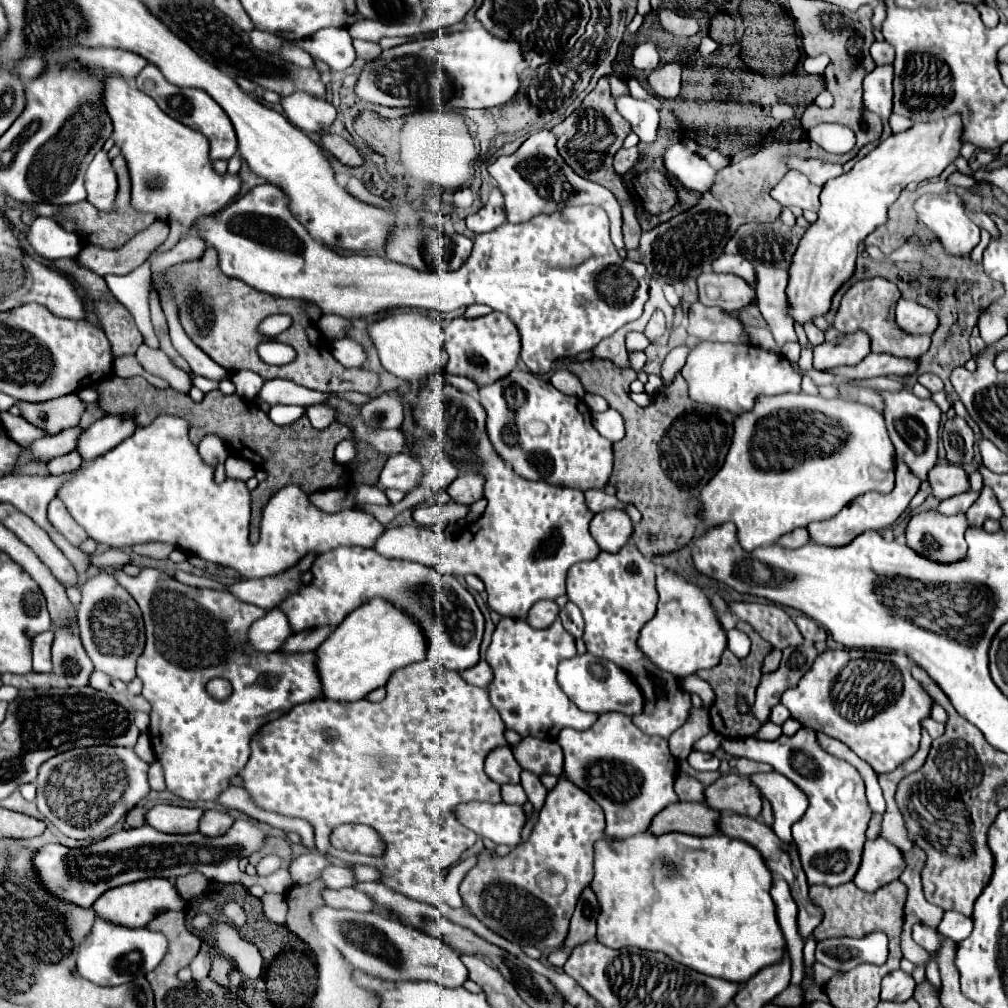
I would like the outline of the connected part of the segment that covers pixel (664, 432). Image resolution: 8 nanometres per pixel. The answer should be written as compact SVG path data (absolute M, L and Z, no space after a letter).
M593 359L567 365L555 361L555 365L575 373L585 391L607 399L607 403L625 419L627 433L621 441L613 443L615 467L609 483L619 489L619 501L631 503L641 511L641 521L633 527L631 535L637 549L653 559L687 545L695 537L697 527L701 527L701 521L695 517L697 495L721 469L729 451L733 415L729 415L729 411L715 411L713 407L693 403L681 375L677 375L673 383L663 385L649 407L639 407L629 397L627 369L617 369L611 361Z

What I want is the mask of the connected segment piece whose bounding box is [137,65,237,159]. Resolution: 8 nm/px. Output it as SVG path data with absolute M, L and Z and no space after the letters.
M145 65L143 71L137 75L137 87L145 95L149 95L161 111L165 111L169 117L175 121L203 133L209 139L209 157L211 159L229 159L237 151L237 139L235 139L235 129L225 115L225 111L201 89L179 89L165 81L161 71L155 65Z

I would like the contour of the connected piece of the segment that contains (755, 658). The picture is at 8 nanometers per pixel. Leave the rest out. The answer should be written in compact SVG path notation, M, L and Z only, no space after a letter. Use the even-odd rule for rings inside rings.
M739 621L737 629L745 631L749 635L749 639L751 639L751 653L745 659L735 659L731 655L731 661L721 661L717 667L713 667L709 671L703 671L703 681L707 681L713 687L713 693L715 693L715 701L713 701L713 711L715 713L709 713L711 727L713 727L715 733L719 733L725 739L745 739L745 737L753 737L759 731L761 725L757 725L757 719L751 719L751 713L749 715L737 715L735 699L737 699L737 695L743 695L749 705L753 703L753 695L755 695L755 689L759 685L759 679L761 679L759 667L763 663L763 657L773 651L773 645L765 643L765 639L761 639L749 627L749 623ZM753 671L755 671L755 677L753 677Z

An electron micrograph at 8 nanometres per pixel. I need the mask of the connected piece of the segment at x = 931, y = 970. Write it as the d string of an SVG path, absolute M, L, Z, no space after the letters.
M931 959L926 967L926 979L934 985L934 987L940 991L941 989L941 979L940 979L940 973L939 969L937 967L937 962L935 959Z

